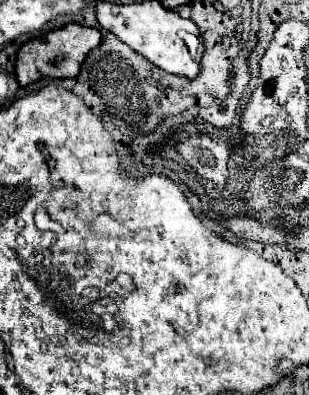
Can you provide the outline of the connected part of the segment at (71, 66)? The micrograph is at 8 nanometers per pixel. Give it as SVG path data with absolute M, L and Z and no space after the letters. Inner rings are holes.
M68 24L60 30L48 32L46 36L28 40L20 50L18 50L18 60L16 60L16 78L20 86L30 86L42 78L74 78L80 72L82 60L100 44L102 32L94 28L86 28L80 24Z

